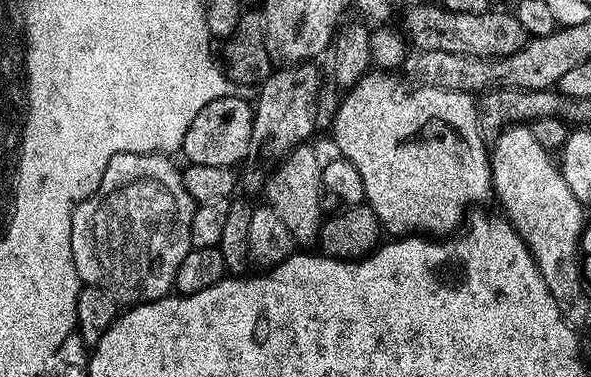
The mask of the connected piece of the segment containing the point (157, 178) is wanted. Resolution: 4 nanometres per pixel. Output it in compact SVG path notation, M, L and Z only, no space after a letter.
M115 154L110 164L106 164L98 188L76 208L72 217L70 248L81 283L102 288L121 303L128 302L124 304L169 297L182 260L186 260L194 248L190 224L198 205L190 192L186 192L181 167L176 167L172 161L167 154Z

